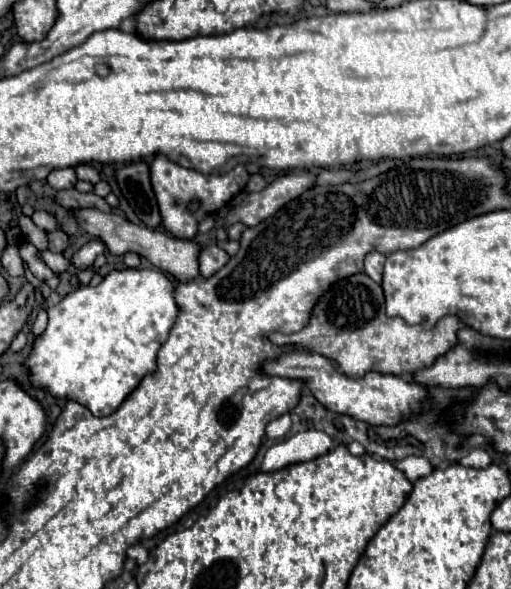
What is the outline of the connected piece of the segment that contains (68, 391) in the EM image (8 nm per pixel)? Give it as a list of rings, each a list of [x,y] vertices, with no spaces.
[[[123,269],[111,271],[103,283],[85,285],[49,307],[49,323],[45,331],[35,337],[25,369],[29,381],[37,389],[49,391],[57,399],[75,399],[85,405],[95,417],[111,415],[125,397],[141,383],[141,379],[155,371],[155,357],[159,347],[167,341],[175,325],[179,307],[173,299],[175,285],[155,269]]]

